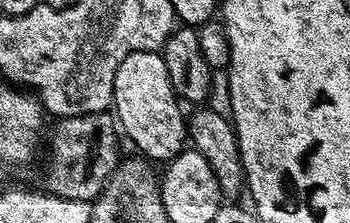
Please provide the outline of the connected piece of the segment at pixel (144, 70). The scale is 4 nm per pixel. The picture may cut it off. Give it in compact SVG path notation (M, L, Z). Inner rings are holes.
M158 51L134 52L129 54L129 58L125 58L125 62L121 62L121 66L117 66L117 74L113 78L113 115L122 135L126 139L128 136L135 143L136 150L139 151L136 153L142 154L148 161L169 162L174 156L180 156L188 147L188 117L185 112L183 116L182 110L179 109L179 101L181 100L177 95L176 86Z

